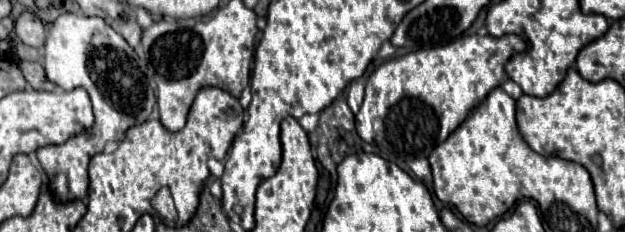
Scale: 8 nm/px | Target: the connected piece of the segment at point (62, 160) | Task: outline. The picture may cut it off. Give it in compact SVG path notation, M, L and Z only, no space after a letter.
M85 17L85 19L93 27L93 33L89 41L87 61L81 67L83 73L79 73L81 77L79 77L79 83L75 85L83 87L89 93L93 103L95 123L89 131L83 131L61 145L47 145L37 149L37 159L41 161L49 177L49 185L57 201L83 199L89 187L89 179L87 179L89 159L95 153L101 153L105 143L123 139L129 127L147 121L155 107L155 91L147 85L147 79L137 65L137 53L133 51L133 47L129 47L129 43L115 29L111 29L103 19L99 17Z

